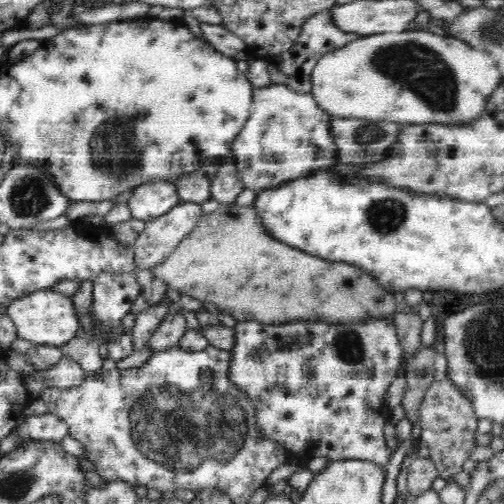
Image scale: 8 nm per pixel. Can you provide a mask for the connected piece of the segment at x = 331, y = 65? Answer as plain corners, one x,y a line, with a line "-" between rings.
428,30
382,32
358,40
325,54
311,74
312,96
316,104
336,118
388,120
400,124
462,124
479,117
499,87
501,69
493,58
479,48
472,48
459,38
437,35

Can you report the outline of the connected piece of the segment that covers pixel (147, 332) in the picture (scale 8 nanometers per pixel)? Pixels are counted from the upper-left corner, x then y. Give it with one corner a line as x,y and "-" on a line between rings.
162,302
136,314
135,324
130,334
133,339
134,351
141,351
148,346
153,332
170,312
176,312
176,308

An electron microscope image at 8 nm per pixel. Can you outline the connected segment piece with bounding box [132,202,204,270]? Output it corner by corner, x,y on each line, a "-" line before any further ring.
179,203
163,216
147,222
144,233
132,248
138,270
152,270
198,226
204,213
200,203

